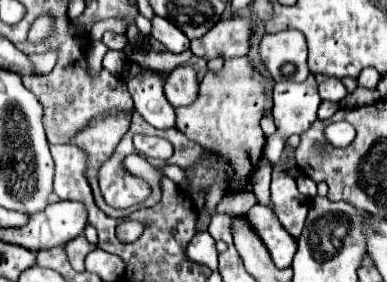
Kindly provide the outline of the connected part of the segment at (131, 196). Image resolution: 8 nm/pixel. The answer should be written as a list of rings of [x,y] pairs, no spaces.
[[[138,112],[132,116],[132,126],[116,146],[114,154],[100,166],[98,172],[98,184],[102,190],[102,196],[108,206],[112,208],[128,208],[134,204],[144,202],[150,196],[150,184],[138,176],[130,174],[123,166],[123,160],[128,154],[138,154],[138,150],[132,144],[134,134],[152,134],[158,136],[158,130],[152,128]]]

